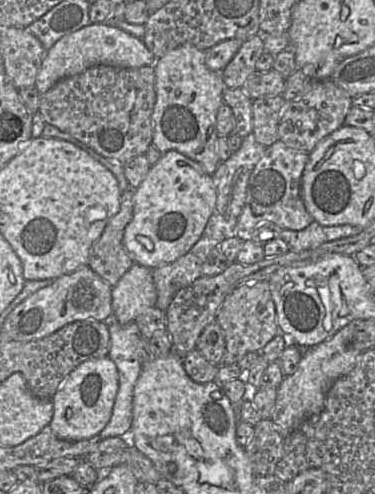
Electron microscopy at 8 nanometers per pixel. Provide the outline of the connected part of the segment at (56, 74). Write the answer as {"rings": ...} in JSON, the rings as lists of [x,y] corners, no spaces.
{"rings":[[[90,23],[81,29],[62,37],[46,51],[36,77],[35,88],[42,95],[63,78],[82,73],[96,65],[108,65],[126,69],[153,66],[156,57],[143,40],[106,23]]]}

